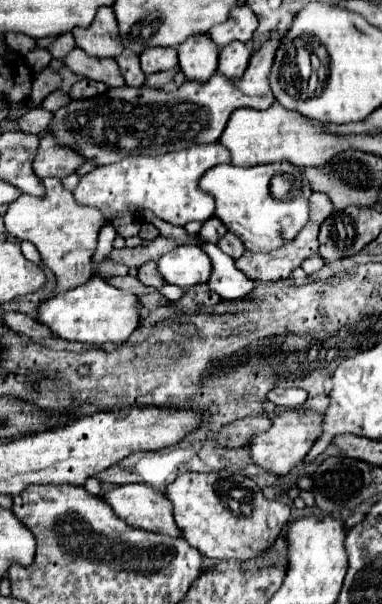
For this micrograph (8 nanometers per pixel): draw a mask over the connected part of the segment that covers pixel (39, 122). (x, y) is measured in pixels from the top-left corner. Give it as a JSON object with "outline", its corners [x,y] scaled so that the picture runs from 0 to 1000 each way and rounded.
{"outline":[[[81,179],[71,189],[50,195],[50,209],[60,219],[76,222],[118,222],[128,215],[128,202],[139,199],[139,189],[113,179]]]}

